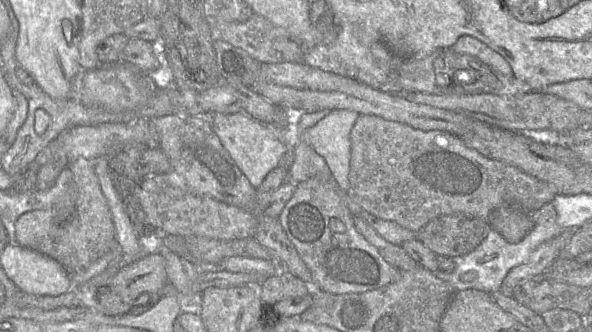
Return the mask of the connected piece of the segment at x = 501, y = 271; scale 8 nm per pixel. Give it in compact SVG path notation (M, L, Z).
M532 215L532 217L535 222L534 228L519 243L509 243L502 237L500 233L498 233L494 229L491 229L485 239L472 252L461 256L450 257L453 259L453 262L455 264L455 269L451 273L445 273L441 270L437 270L433 273L438 278L448 282L454 291L476 289L490 294L495 291L501 290L502 283L510 270L526 263L530 255L541 244L560 235L563 232L563 229L557 223L557 215L556 218L553 218L552 216L542 217L542 215Z

